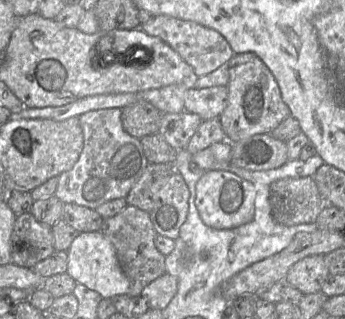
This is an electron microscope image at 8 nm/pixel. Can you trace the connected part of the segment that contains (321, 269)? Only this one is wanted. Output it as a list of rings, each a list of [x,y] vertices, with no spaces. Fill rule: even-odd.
[[[311,255],[294,263],[289,268],[284,282],[304,295],[313,294],[321,291],[329,274],[324,255]]]

